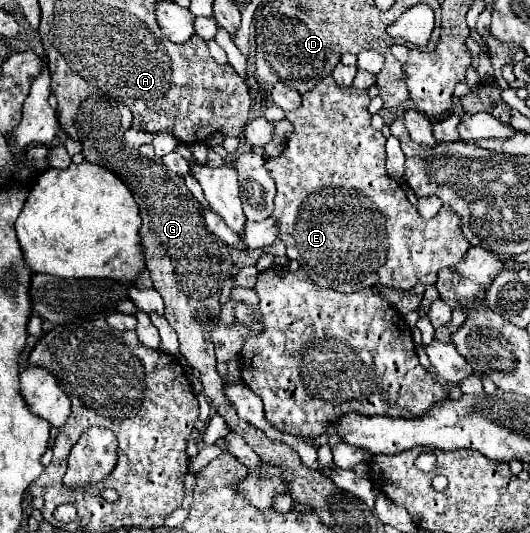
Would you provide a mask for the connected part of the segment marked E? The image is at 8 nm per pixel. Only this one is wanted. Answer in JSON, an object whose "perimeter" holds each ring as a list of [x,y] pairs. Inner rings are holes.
{"perimeter":[[[326,76],[322,82],[318,82],[312,90],[308,90],[302,96],[302,104],[300,104],[298,110],[286,114],[286,118],[294,124],[294,132],[288,138],[286,148],[284,148],[284,152],[280,156],[264,160],[264,168],[270,172],[270,176],[276,180],[276,186],[278,186],[272,216],[278,220],[280,240],[288,248],[286,256],[290,260],[298,260],[300,268],[306,272],[306,276],[310,276],[310,280],[314,284],[318,284],[320,288],[334,288],[338,292],[358,292],[358,290],[368,288],[368,286],[390,286],[390,288],[408,292],[416,284],[434,284],[436,276],[438,276],[438,272],[442,268],[456,266],[464,258],[466,250],[470,248],[470,242],[464,238],[464,232],[460,228],[460,216],[448,204],[444,204],[440,208],[440,212],[432,220],[424,220],[416,212],[416,206],[408,202],[408,198],[406,198],[404,190],[400,188],[400,184],[388,176],[388,172],[384,168],[384,156],[386,156],[384,142],[386,142],[386,138],[382,136],[382,132],[378,132],[378,130],[374,130],[370,126],[370,114],[368,114],[368,108],[366,108],[368,104],[370,104],[370,98],[368,98],[366,92],[356,92],[354,88],[340,88],[340,86],[336,86],[332,76]]]}

